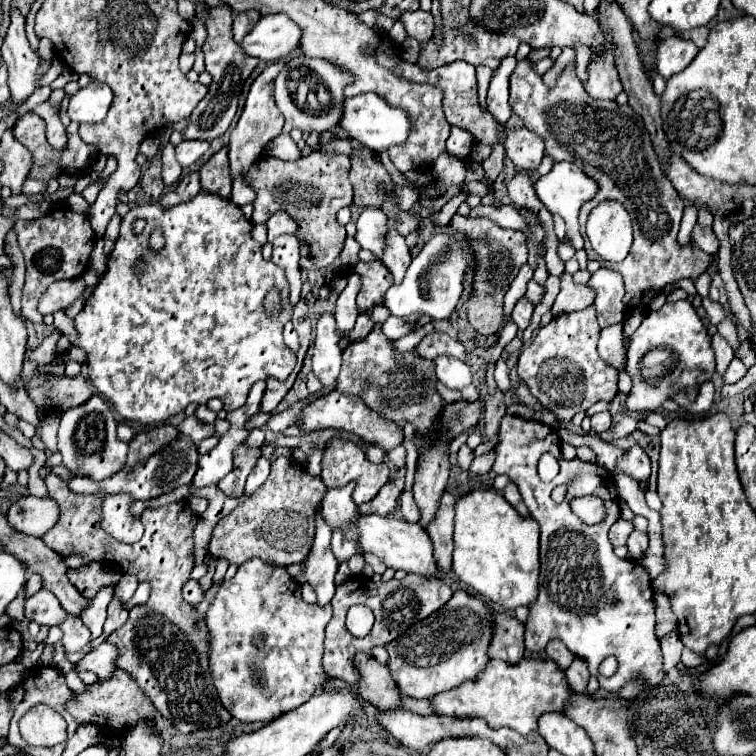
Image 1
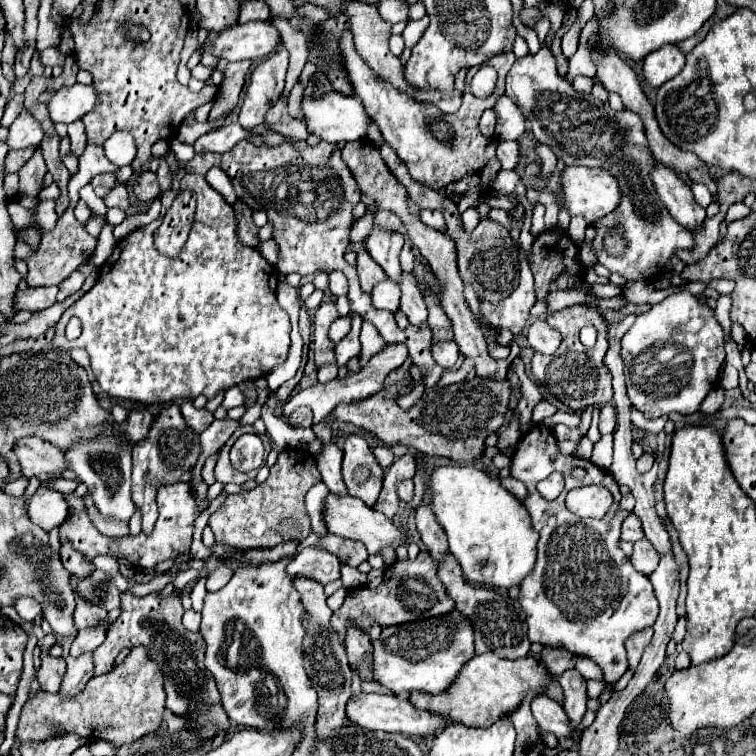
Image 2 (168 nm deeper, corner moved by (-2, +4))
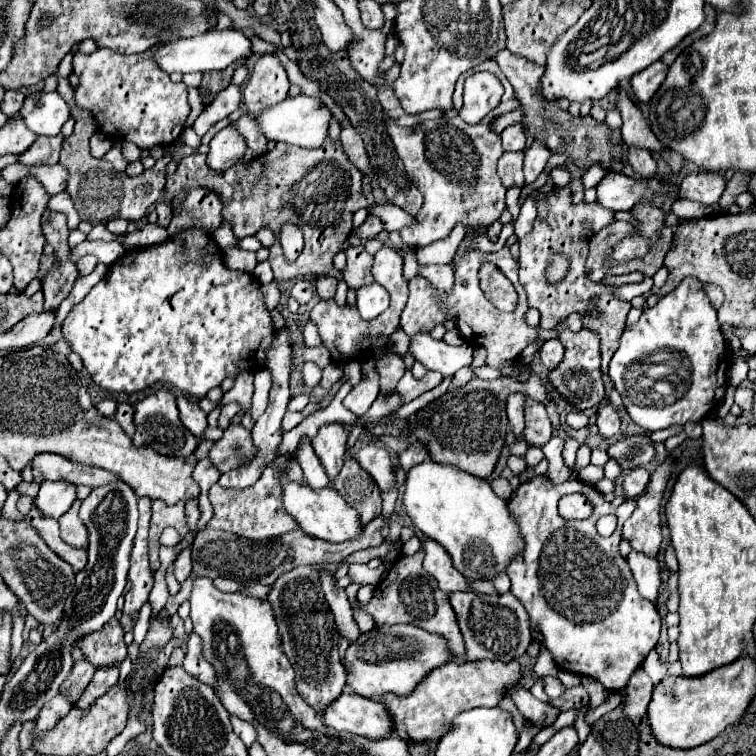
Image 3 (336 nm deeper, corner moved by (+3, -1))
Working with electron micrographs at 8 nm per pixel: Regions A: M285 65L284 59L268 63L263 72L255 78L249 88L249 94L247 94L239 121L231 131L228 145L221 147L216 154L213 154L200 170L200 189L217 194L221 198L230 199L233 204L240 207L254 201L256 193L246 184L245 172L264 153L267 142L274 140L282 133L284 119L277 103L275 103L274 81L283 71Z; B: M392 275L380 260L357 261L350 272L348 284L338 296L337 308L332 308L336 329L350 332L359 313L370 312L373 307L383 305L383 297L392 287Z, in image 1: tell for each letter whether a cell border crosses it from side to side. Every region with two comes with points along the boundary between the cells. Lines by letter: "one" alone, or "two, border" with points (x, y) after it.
A: two, border (227, 146), (231, 177), (230, 198)
B: two, border (351, 272), (359, 278), (359, 288), (355, 297), (359, 312)

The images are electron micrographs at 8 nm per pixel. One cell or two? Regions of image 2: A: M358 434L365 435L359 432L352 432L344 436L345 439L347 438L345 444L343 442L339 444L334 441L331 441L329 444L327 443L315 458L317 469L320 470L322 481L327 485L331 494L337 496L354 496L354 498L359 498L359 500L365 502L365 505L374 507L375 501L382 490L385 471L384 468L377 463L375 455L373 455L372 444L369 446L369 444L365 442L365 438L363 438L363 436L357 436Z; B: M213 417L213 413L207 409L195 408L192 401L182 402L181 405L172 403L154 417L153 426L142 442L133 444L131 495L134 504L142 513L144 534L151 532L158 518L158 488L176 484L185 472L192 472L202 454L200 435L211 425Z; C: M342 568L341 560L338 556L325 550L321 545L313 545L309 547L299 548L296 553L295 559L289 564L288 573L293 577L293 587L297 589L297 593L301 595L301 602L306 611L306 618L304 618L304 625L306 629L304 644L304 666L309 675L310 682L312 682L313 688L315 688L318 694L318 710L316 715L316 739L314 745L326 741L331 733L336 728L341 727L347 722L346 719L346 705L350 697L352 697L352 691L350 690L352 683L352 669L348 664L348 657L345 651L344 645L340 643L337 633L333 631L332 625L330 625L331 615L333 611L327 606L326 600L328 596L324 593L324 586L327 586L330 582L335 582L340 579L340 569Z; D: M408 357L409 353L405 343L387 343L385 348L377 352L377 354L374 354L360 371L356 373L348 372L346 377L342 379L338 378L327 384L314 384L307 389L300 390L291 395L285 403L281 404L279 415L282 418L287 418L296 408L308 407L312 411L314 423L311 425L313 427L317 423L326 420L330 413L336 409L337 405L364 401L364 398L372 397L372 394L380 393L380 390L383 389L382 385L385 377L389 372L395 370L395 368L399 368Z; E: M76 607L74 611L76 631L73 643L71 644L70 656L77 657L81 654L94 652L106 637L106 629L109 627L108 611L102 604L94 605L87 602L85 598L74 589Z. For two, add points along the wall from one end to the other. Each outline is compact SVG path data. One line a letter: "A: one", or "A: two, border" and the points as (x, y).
A: two, border (341, 444), (340, 470), (348, 494)
B: two, border (180, 405), (179, 410), (184, 421), (199, 435)
C: two, border (293, 577), (295, 575), (302, 575), (310, 580), (317, 581), (323, 587)
D: one
E: two, border (106, 627), (103, 624), (93, 624), (78, 630)

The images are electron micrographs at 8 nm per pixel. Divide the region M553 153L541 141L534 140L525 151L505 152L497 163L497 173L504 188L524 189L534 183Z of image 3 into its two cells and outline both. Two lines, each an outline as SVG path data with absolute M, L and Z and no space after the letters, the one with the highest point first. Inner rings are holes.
M534 140L530 147L525 148L523 157L523 172L526 184L534 183L553 153L541 141Z
M505 152L500 156L497 163L497 173L501 179L504 188L519 190L526 187L525 176L523 172L524 152Z

